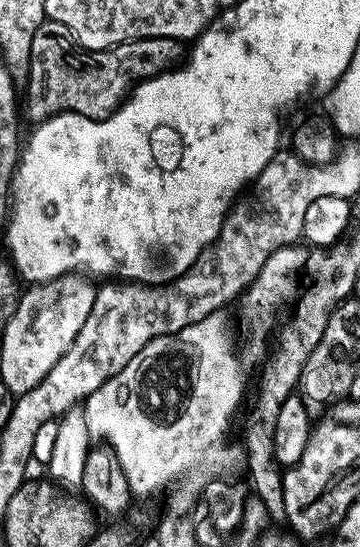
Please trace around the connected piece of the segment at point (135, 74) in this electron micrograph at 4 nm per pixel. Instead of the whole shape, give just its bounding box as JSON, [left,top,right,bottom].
[25,22,181,122]

